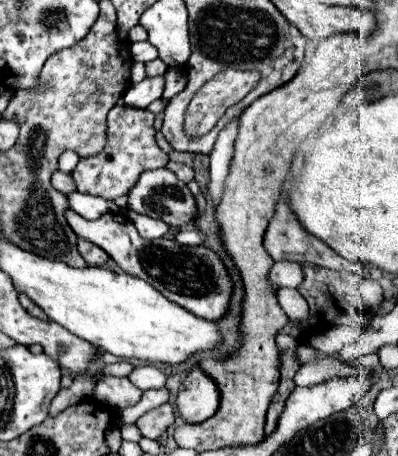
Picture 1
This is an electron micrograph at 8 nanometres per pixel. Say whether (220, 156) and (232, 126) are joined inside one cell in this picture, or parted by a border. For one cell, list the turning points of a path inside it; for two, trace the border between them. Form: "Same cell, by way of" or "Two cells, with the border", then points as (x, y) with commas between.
Same cell, by way of (224, 141)

